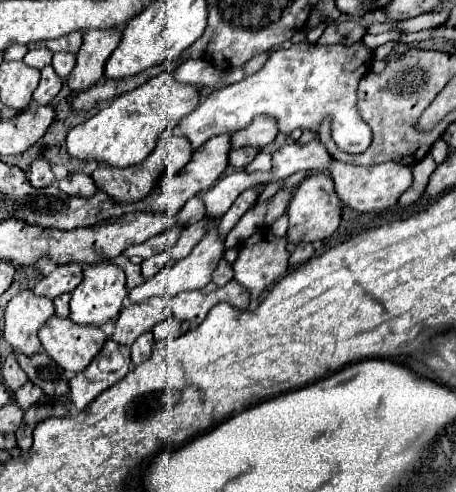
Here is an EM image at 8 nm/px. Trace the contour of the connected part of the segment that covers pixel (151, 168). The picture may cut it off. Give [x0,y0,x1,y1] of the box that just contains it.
[92,133,192,203]

